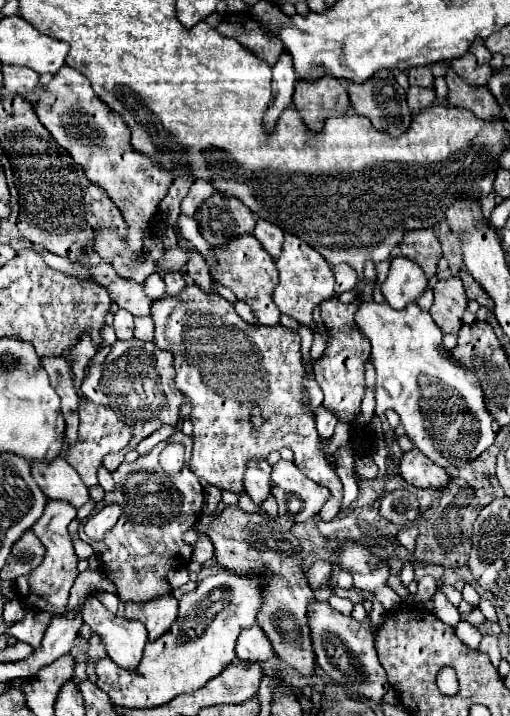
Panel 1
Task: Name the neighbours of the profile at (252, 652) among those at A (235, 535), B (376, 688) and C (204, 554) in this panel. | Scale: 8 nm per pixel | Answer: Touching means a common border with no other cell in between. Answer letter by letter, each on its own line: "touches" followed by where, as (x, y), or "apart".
A: touches (266, 636)
B: apart
C: apart

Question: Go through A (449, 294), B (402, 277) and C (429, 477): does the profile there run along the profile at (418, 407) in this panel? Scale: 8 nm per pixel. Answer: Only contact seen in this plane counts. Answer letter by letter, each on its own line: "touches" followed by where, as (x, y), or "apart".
A: touches (435, 322)
B: touches (398, 309)
C: touches (428, 458)

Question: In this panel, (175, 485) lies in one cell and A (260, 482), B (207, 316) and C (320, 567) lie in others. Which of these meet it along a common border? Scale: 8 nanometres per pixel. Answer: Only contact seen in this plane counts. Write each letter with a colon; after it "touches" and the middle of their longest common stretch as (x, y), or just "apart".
A: apart
B: touches (192, 447)
C: apart

